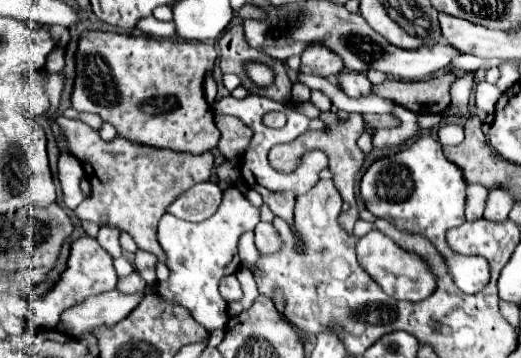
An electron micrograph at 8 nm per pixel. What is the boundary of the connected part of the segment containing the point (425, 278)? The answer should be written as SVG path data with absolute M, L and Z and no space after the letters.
M373 229L357 241L357 261L373 277L373 281L393 299L401 301L421 301L429 297L435 289L435 277L429 267L413 253L397 247L387 235Z

